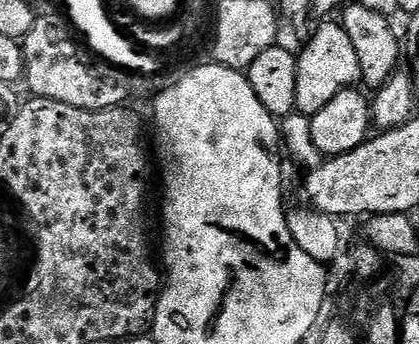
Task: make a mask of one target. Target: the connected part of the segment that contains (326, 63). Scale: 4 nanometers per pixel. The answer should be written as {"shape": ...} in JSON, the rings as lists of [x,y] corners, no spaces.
{"shape":[[[329,20],[309,38],[309,43],[297,54],[297,79],[295,80],[296,113],[318,114],[339,92],[356,87],[361,82],[359,55],[351,44],[351,36],[347,36],[345,27],[340,21]]]}

